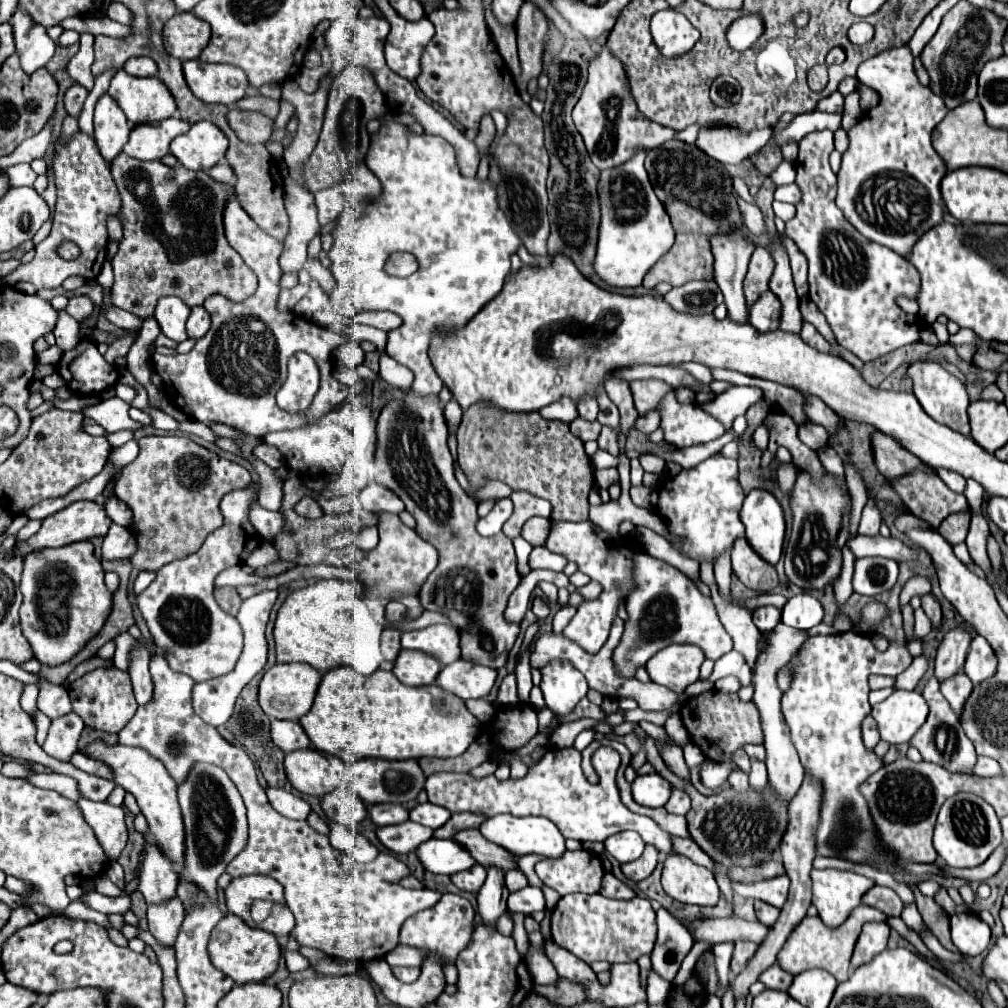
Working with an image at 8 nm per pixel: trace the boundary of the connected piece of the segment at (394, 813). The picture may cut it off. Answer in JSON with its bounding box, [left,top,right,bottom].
[368,804,408,826]

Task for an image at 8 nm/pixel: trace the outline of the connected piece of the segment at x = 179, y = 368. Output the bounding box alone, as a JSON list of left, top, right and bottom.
[152,196,350,438]

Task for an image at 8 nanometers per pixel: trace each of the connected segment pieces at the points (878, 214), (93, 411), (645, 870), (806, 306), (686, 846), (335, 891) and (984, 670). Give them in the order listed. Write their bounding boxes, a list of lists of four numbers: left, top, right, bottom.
[[836,46,948,256],[84,398,142,432],[622,846,658,882],[800,298,836,344],[674,838,716,874],[118,656,440,962],[964,636,996,684]]

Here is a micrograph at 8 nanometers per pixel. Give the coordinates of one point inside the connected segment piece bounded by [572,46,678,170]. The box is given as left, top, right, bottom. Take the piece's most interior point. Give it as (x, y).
(613, 130)

